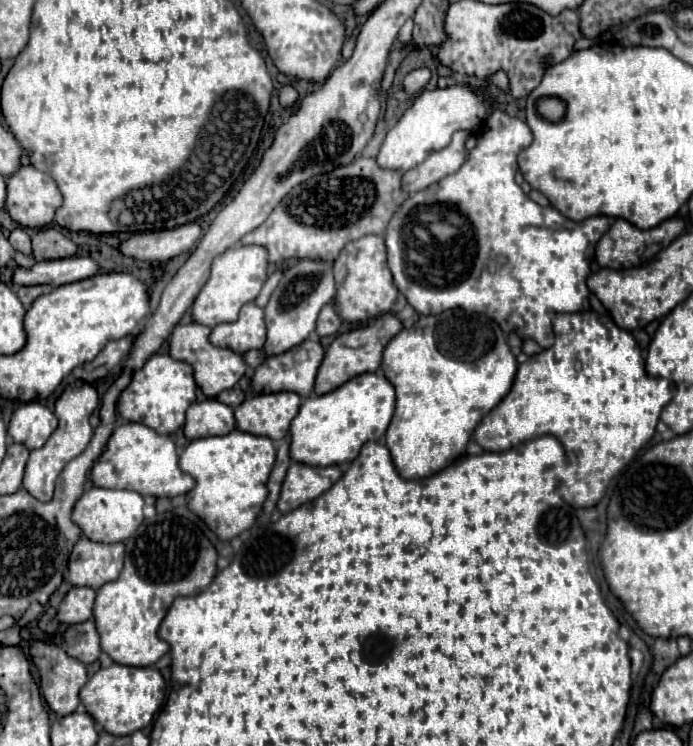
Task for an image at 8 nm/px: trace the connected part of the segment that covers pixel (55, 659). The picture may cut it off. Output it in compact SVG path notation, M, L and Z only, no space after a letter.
M32 642L30 644L30 658L38 666L38 672L40 672L40 690L44 694L44 688L46 688L46 696L44 698L46 698L48 706L58 716L72 714L76 710L76 706L80 704L78 692L88 682L86 666L82 662L76 662L76 658L64 654L64 650L58 648L56 644L48 644L48 642Z

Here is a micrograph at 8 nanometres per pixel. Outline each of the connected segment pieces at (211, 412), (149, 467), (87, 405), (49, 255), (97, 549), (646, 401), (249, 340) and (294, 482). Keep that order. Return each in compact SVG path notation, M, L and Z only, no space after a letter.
M206 398L188 408L184 436L188 440L196 440L204 436L224 436L234 428L236 422L234 422L232 408L218 400Z
M124 422L114 428L106 452L94 464L90 478L94 486L100 488L126 488L142 496L154 496L154 498L184 496L196 486L194 478L180 470L178 452L172 438L162 436L156 430L138 422Z
M74 380L60 394L60 398L56 402L56 408L54 408L60 424L42 448L30 452L30 460L26 464L26 474L24 474L24 484L22 484L34 498L40 498L40 502L50 502L52 500L56 478L62 472L62 468L72 458L80 456L86 450L86 446L92 438L92 426L88 424L88 416L96 408L98 408L98 392L94 390L92 384L84 384L84 382Z
M46 228L32 236L32 250L34 250L34 258L40 262L40 260L72 258L72 256L76 256L78 248L60 230Z
M80 538L70 554L68 580L72 586L90 586L98 590L120 576L124 566L124 544L98 544Z
M594 310L556 314L552 324L556 334L554 346L530 356L524 364L520 364L512 390L482 418L474 430L474 438L488 452L504 452L522 440L538 438L544 434L556 436L566 450L568 462L578 466L570 468L570 476L560 482L558 494L570 506L592 508L602 500L610 480L654 436L660 412L672 400L672 384L666 378L650 378L646 374L644 360L634 336L628 330L620 330L610 316L598 314Z
M254 302L242 306L240 316L236 322L218 324L212 328L210 342L220 348L230 348L234 352L248 352L254 348L262 348L266 338L266 322L264 310Z
M292 462L284 484L282 494L278 500L278 510L282 514L296 510L300 504L310 502L318 498L322 492L326 492L338 478L342 476L340 466L308 466L302 462Z

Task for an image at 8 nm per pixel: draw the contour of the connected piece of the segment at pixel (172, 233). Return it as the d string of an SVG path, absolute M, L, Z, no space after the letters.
M192 222L172 230L158 230L158 232L142 232L134 234L122 242L120 250L126 256L146 260L146 262L168 262L174 256L188 252L200 238L202 226Z

